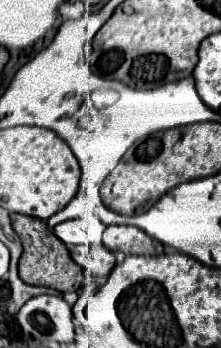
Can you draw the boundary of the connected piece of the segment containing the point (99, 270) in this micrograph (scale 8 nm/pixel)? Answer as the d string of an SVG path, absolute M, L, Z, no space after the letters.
M66 244L70 256L94 276L108 276L116 266L114 254L106 246L76 246L82 244Z

